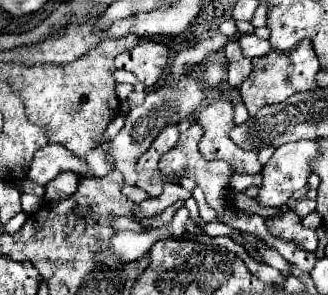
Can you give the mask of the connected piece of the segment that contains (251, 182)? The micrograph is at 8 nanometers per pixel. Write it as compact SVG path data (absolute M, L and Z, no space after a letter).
M233 173L229 182L229 187L231 187L235 193L243 193L246 188L249 188L250 186L260 186L261 183L261 175L248 176Z

